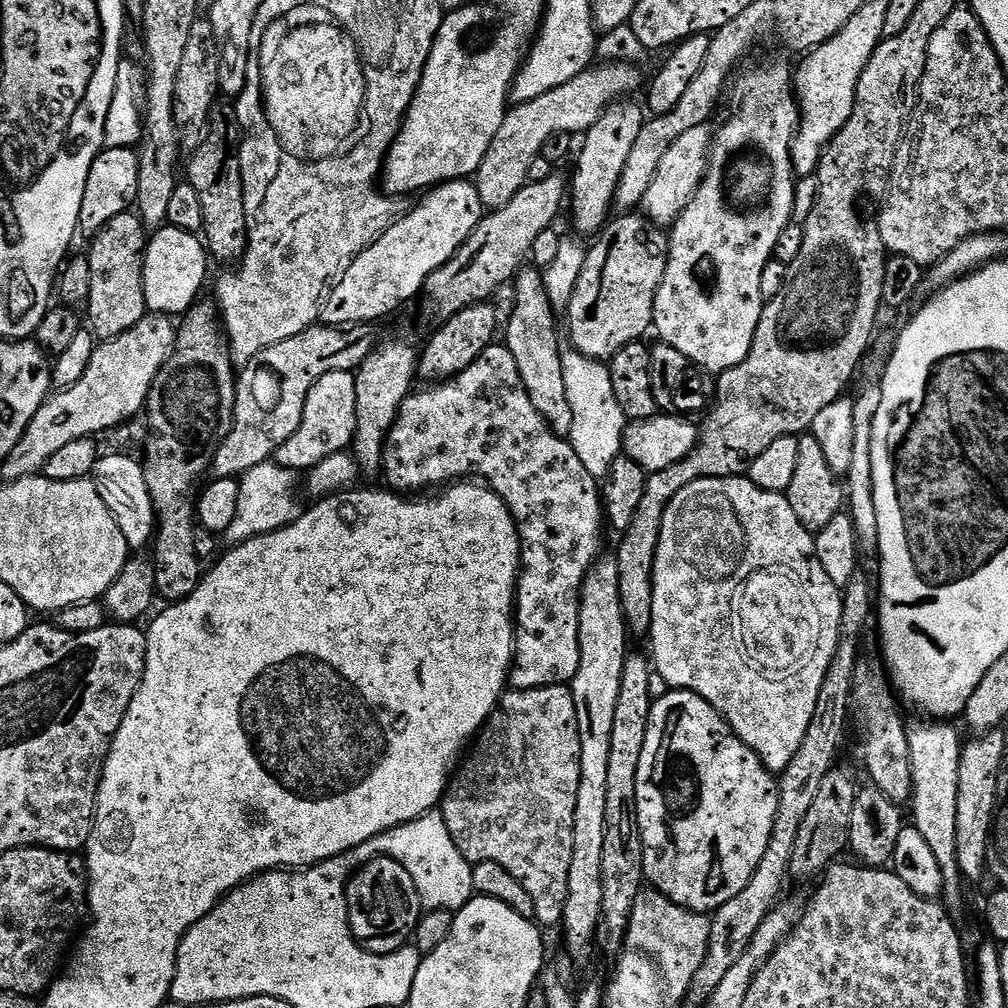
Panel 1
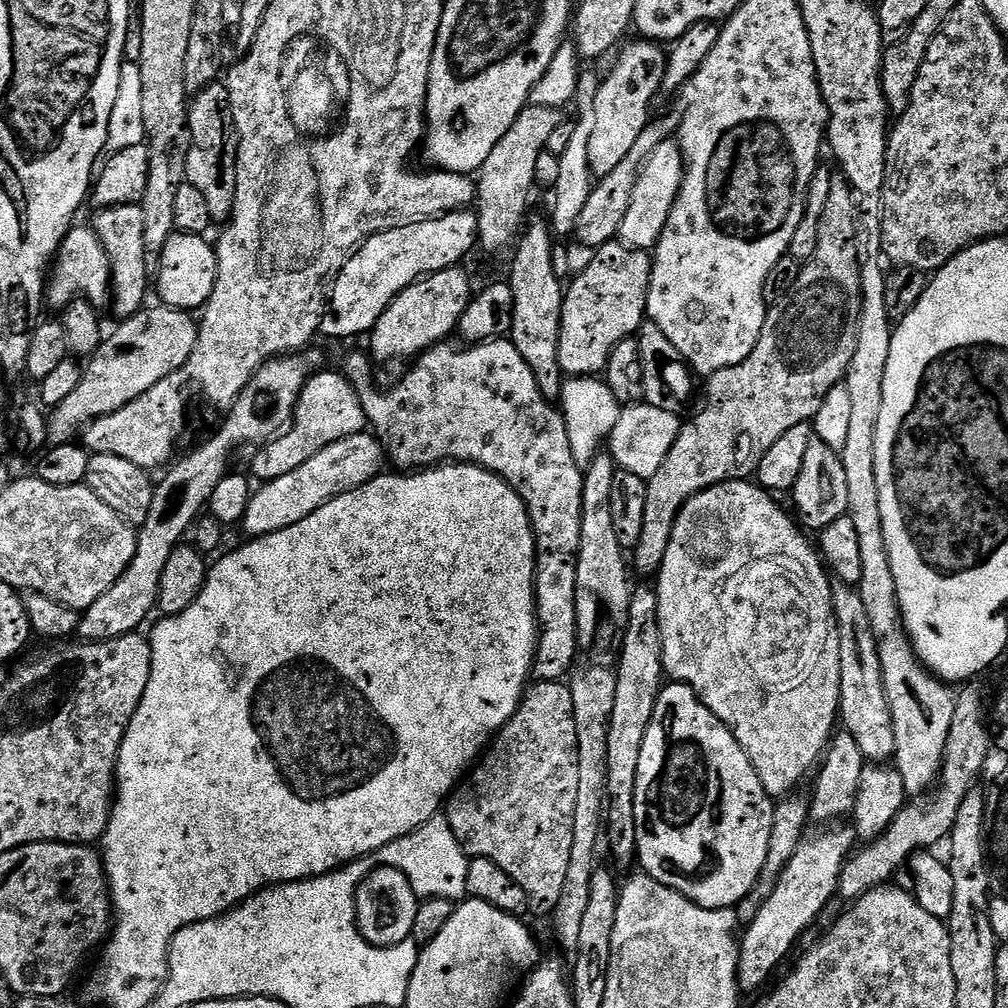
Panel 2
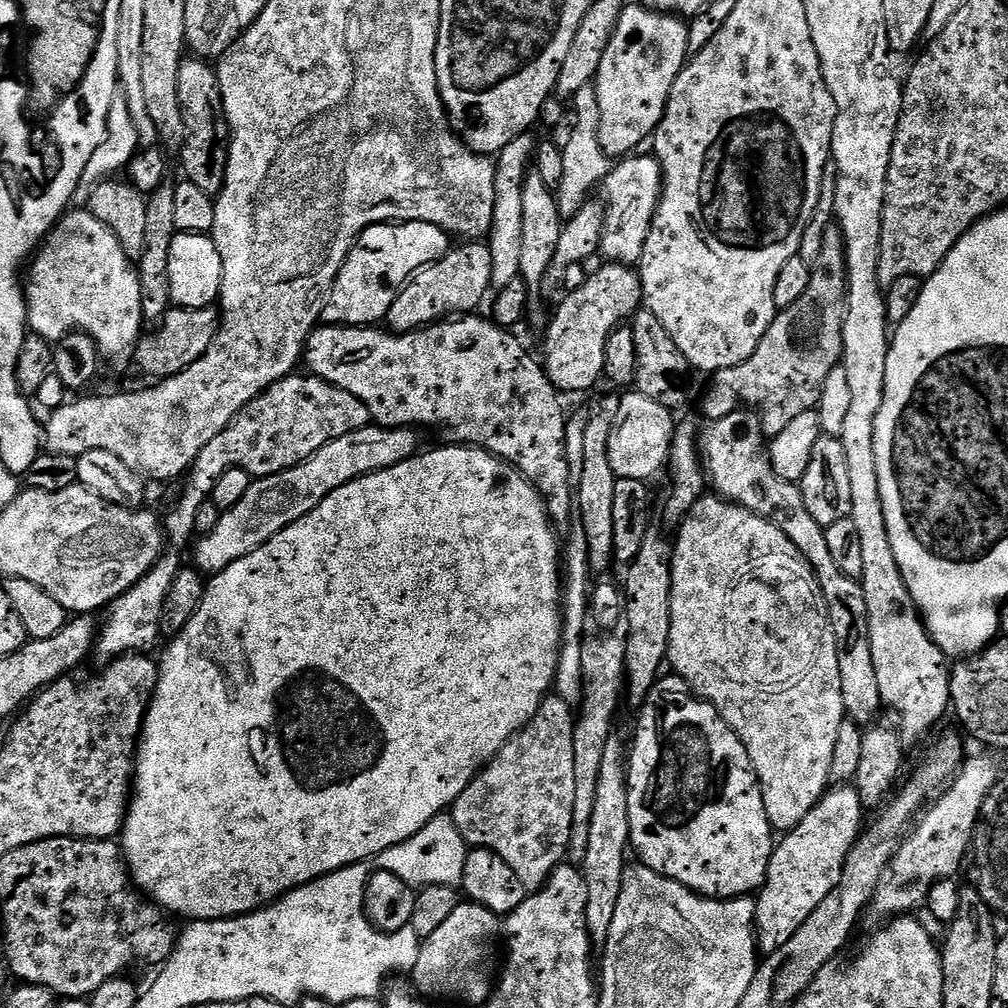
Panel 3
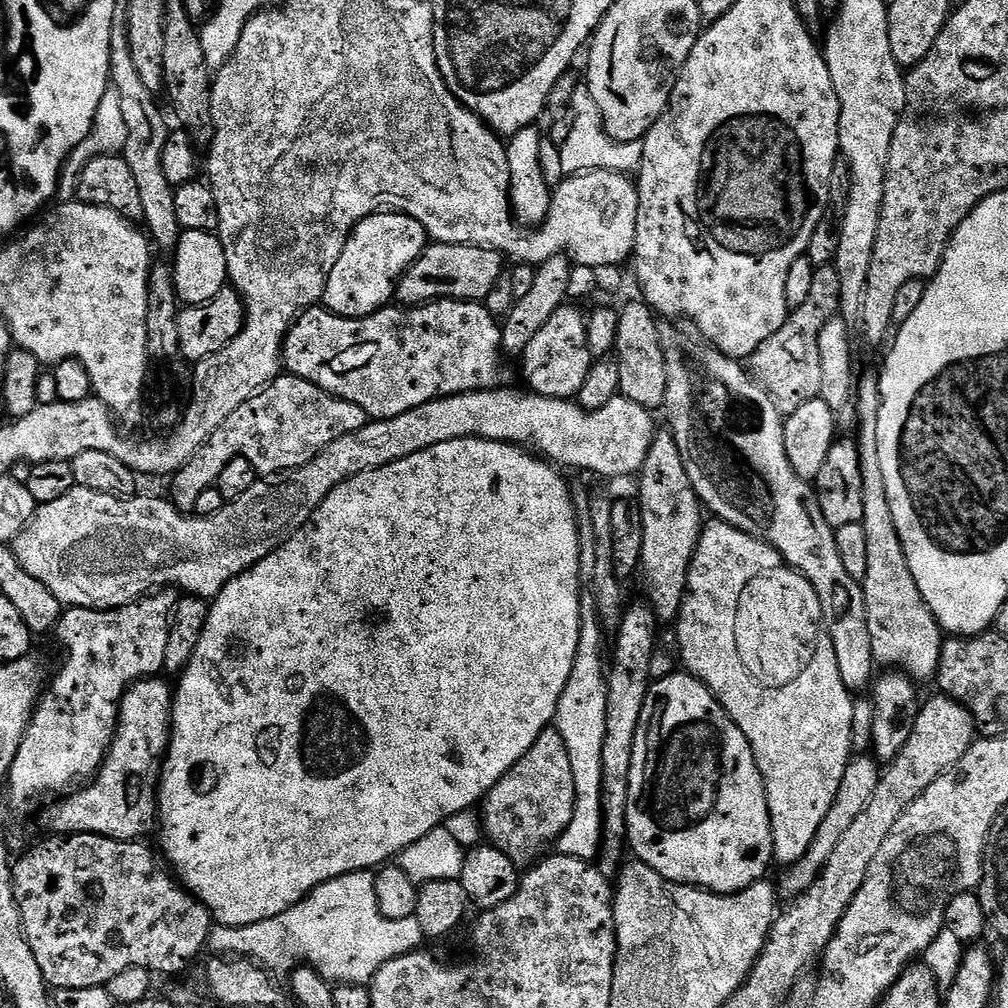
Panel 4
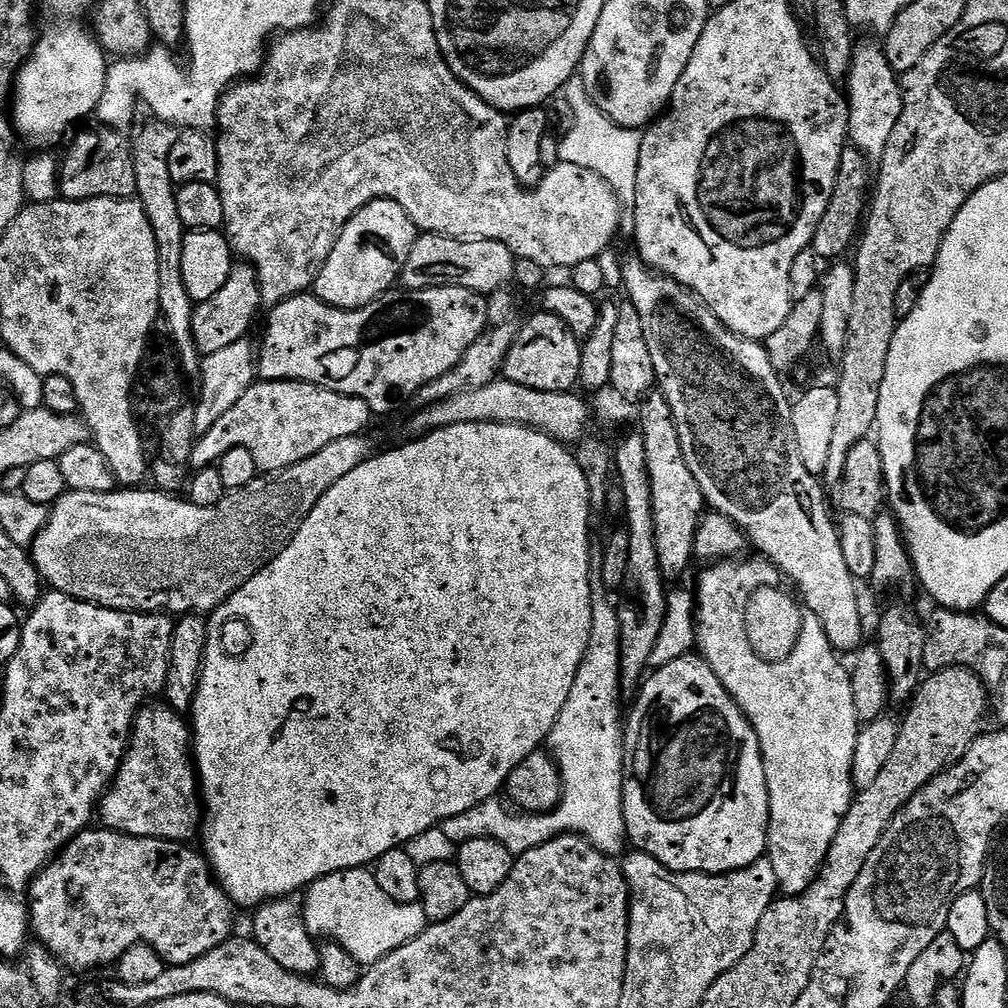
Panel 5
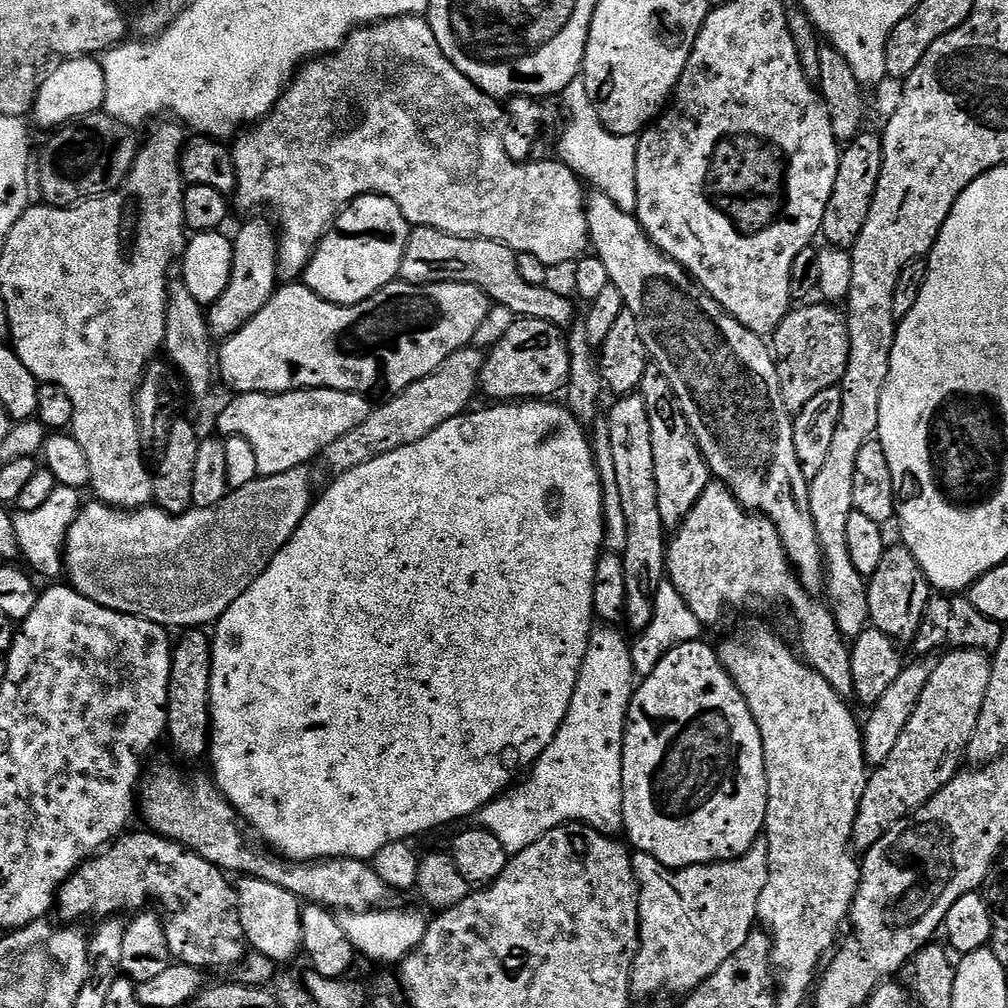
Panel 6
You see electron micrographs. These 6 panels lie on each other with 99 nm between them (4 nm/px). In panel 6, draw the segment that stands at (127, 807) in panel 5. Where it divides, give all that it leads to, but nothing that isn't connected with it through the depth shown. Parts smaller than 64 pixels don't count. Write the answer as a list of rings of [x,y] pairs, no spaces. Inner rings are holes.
[[[156,764],[152,769],[147,769],[146,775],[142,780],[142,787],[138,792],[138,812],[144,815],[144,820],[149,829],[155,832],[158,836],[164,836],[167,840],[176,840],[179,844],[183,844],[185,848],[189,848],[191,852],[197,852],[199,856],[202,858],[206,858],[206,862],[210,862],[214,866],[218,866],[219,868],[224,869],[225,873],[233,874],[232,872],[244,872],[240,874],[247,874],[248,876],[253,876],[254,878],[258,878],[259,880],[265,880],[266,882],[274,882],[274,886],[282,886],[282,890],[290,890],[290,894],[294,894],[300,901],[307,902],[308,904],[318,904],[323,908],[327,908],[329,910],[337,910],[336,908],[345,908],[348,911],[348,914],[363,914],[366,912],[371,912],[373,910],[380,910],[385,907],[384,904],[388,900],[388,895],[390,895],[390,889],[376,873],[375,867],[367,860],[355,860],[354,858],[350,858],[349,856],[339,856],[337,860],[314,860],[311,862],[297,862],[294,860],[286,860],[283,856],[269,850],[263,843],[255,842],[256,844],[251,844],[248,841],[249,833],[246,831],[245,821],[242,819],[239,812],[237,812],[236,807],[227,802],[219,802],[220,804],[203,804],[200,801],[200,796],[195,792],[194,789],[188,785],[188,780],[183,776],[182,773],[179,772],[178,769],[175,768],[172,764]]]

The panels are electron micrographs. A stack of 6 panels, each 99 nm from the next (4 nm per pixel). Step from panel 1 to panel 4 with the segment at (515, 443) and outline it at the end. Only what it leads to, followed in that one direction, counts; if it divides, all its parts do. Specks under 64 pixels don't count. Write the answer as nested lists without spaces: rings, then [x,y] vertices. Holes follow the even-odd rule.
[[[433,300],[419,306],[389,306],[378,309],[374,314],[354,318],[348,316],[335,316],[323,306],[313,306],[307,312],[303,312],[294,321],[284,338],[282,345],[282,364],[291,375],[309,380],[314,386],[326,390],[331,396],[340,396],[346,402],[354,402],[366,410],[366,414],[372,420],[389,420],[398,418],[398,414],[406,414],[414,406],[422,406],[426,402],[434,402],[443,396],[453,396],[463,392],[481,392],[483,388],[494,388],[501,383],[500,380],[500,356],[502,357],[502,341],[500,339],[501,325],[497,317],[483,303],[475,300]]]

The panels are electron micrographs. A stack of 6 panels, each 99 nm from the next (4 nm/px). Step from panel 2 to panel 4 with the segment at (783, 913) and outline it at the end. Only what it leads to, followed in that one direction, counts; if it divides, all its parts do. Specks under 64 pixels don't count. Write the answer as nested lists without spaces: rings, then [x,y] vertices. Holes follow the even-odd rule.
[[[860,754],[855,758],[849,759],[848,765],[844,767],[840,784],[836,787],[834,802],[830,806],[820,828],[817,830],[812,844],[809,845],[808,852],[796,864],[791,865],[785,871],[788,873],[785,874],[784,881],[779,881],[779,891],[783,895],[785,892],[785,897],[791,898],[804,892],[805,889],[809,888],[816,881],[817,876],[820,875],[823,869],[824,863],[826,863],[834,850],[838,838],[844,833],[844,829],[850,826],[850,822],[862,812],[866,802],[870,798],[870,794],[878,786],[880,773],[881,769],[878,767],[877,761],[871,755]]]

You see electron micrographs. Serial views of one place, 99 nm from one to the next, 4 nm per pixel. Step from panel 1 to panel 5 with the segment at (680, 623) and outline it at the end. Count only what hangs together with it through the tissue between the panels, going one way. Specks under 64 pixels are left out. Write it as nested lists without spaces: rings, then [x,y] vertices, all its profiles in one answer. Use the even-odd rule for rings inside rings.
[[[725,558],[705,567],[708,569],[694,587],[698,652],[756,731],[768,787],[766,860],[776,871],[779,887],[785,893],[799,894],[816,879],[825,857],[823,851],[811,852],[804,845],[804,820],[815,814],[816,796],[822,803],[833,804],[839,810],[847,809],[852,803],[854,750],[862,725],[856,718],[849,669],[836,661],[837,653],[826,638],[823,626],[818,622],[804,624],[801,605],[772,585],[782,580],[782,576],[767,559],[744,559]]]

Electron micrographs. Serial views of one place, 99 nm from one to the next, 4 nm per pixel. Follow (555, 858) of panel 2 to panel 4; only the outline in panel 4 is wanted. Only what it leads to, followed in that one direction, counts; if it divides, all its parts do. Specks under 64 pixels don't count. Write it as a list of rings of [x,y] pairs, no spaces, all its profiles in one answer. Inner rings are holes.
[[[549,726],[484,797],[483,835],[511,860],[535,861],[545,851],[543,848],[547,844],[549,847],[564,832],[572,817],[575,801],[576,791],[566,748],[555,727]]]

